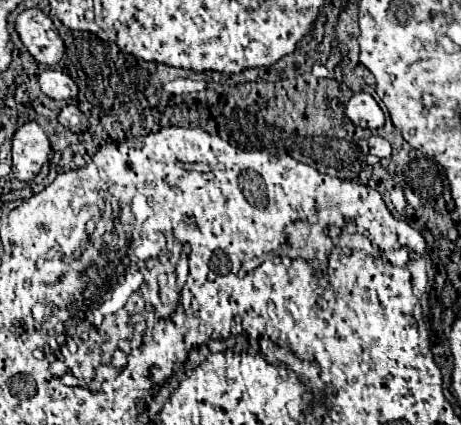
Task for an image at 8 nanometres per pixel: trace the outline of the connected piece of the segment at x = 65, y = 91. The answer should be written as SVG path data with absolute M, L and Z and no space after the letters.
M45 69L41 75L39 75L39 85L41 85L41 91L51 97L51 99L71 99L77 95L77 85L75 81L65 75L63 71L57 71L57 69Z

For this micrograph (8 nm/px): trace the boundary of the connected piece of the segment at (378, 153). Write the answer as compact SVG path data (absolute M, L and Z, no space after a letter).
M373 135L369 139L369 149L371 149L371 155L383 159L383 157L391 157L391 145L387 139L379 137L379 135Z

